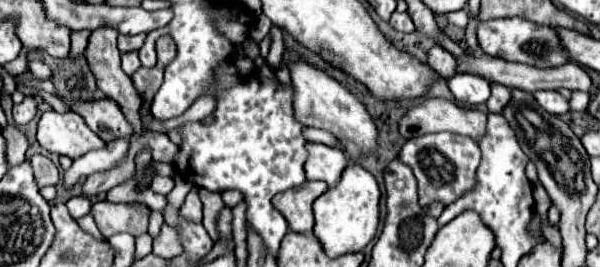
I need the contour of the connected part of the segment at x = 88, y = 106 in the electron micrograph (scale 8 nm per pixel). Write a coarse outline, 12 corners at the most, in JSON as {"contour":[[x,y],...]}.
{"contour":[[66,100],[104,142],[134,134],[112,100]]}

